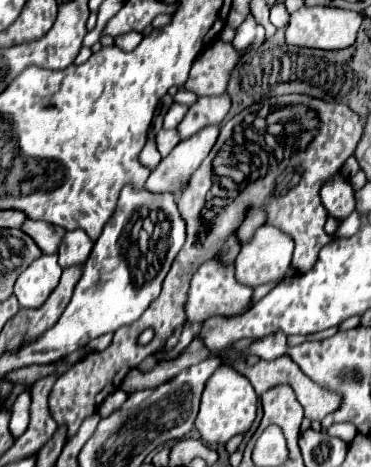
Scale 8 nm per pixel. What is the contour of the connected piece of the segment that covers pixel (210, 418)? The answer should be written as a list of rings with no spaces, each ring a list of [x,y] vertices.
[[[222,363],[216,373],[206,381],[200,411],[196,417],[196,429],[208,445],[224,445],[236,433],[246,433],[256,417],[256,391],[248,377],[234,371],[234,367]]]

